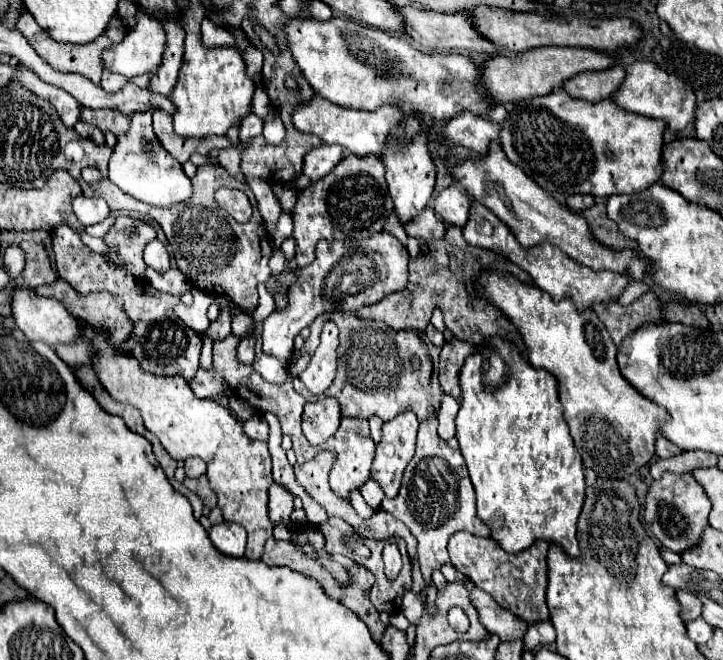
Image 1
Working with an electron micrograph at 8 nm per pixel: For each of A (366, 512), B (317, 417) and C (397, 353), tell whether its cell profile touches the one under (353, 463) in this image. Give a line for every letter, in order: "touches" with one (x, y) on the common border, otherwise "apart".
A: touches (351, 491)
B: touches (334, 433)
C: touches (355, 417)

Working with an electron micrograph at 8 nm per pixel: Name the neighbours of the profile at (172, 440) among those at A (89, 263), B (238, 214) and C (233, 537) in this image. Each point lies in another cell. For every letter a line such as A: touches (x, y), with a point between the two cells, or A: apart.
A: touches (150, 372)
B: apart
C: touches (244, 530)

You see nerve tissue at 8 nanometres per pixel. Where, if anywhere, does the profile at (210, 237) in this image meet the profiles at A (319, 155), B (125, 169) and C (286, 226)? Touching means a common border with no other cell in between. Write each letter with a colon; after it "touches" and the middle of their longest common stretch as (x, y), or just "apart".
A: apart
B: touches (179, 202)
C: touches (271, 242)

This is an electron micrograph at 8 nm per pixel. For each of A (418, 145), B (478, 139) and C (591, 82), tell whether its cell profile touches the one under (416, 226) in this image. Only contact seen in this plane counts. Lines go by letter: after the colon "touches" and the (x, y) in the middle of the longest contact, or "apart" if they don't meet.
A: touches (415, 216)
B: apart
C: apart

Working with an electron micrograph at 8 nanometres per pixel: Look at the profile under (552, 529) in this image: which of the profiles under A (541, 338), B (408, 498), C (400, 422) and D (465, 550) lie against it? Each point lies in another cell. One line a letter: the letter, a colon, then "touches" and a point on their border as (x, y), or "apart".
A: touches (561, 407)
B: touches (477, 514)
C: apart
D: touches (521, 550)

